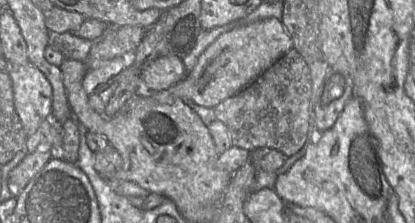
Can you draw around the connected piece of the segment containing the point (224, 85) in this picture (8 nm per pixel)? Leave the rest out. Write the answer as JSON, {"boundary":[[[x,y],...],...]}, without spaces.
{"boundary":[[[266,18],[256,21],[247,26],[233,29],[221,34],[199,56],[198,61],[191,73],[173,87],[167,90],[151,92],[146,97],[152,98],[159,104],[172,104],[175,100],[191,100],[194,103],[215,108],[223,100],[236,95],[252,84],[264,71],[271,67],[278,59],[293,48],[293,41],[282,22],[276,18]]]}

